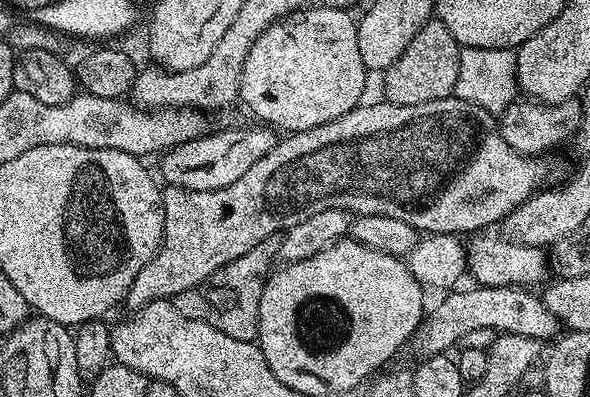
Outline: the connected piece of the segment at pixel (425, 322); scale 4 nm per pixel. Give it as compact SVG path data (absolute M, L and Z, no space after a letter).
M474 285L473 290L461 290L449 292L437 307L430 309L422 318L420 324L415 328L411 339L414 359L424 360L433 358L437 354L444 354L452 351L452 346L456 347L463 340L467 332L474 332L477 328L491 328L505 336L515 338L536 338L538 340L553 340L558 337L559 323L557 317L545 306L544 297L533 295L534 291L520 286L478 286Z

